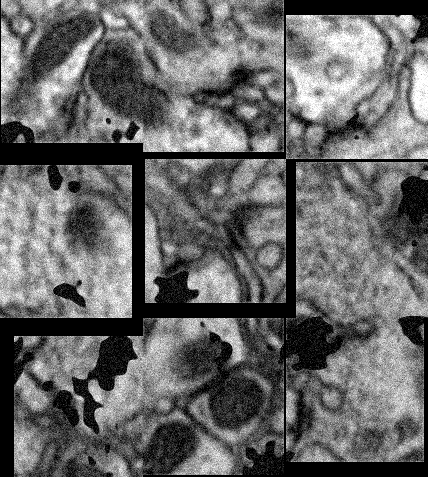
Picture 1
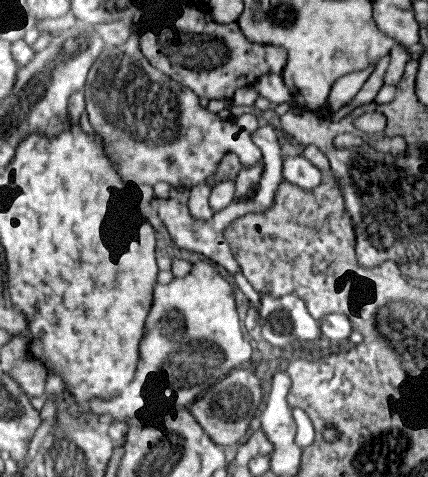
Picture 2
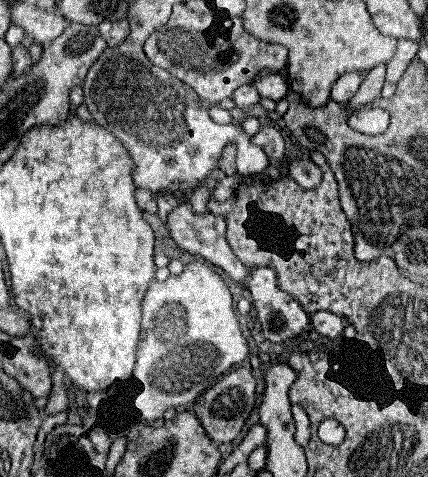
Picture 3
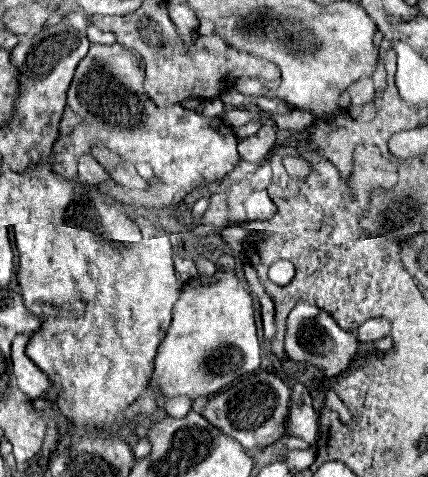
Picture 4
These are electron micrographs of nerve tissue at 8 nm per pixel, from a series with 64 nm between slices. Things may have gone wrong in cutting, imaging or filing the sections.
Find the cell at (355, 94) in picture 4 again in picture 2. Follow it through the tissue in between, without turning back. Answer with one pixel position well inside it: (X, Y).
(400, 56)

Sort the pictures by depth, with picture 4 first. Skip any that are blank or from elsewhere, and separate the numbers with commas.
4, 1, 2, 3

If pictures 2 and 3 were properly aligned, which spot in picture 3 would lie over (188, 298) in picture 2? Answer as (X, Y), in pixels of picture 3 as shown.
(188, 298)

